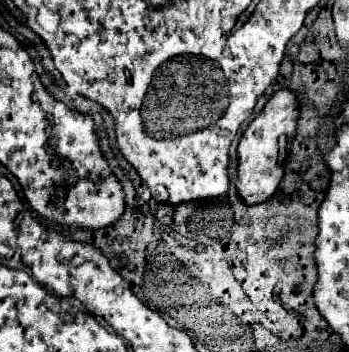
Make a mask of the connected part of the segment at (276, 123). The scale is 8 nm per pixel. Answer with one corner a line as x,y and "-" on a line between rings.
281,89
277,91
263,107
263,111
249,123
247,131
243,133
239,147
237,147
237,155
239,155
239,165
237,165
237,193
241,195
241,199
249,205
257,205
263,203
265,199
269,199
277,187
279,181
283,177
283,167
277,161
277,139
281,135
293,137
295,135
295,127
297,127
297,99
289,89

